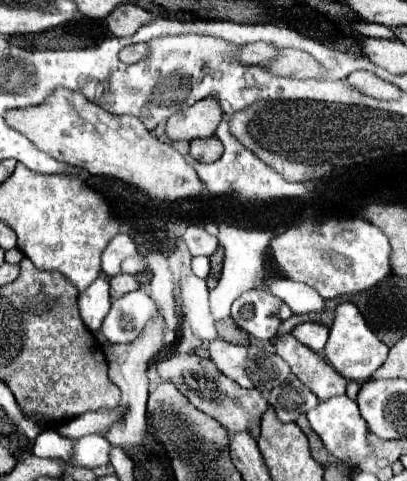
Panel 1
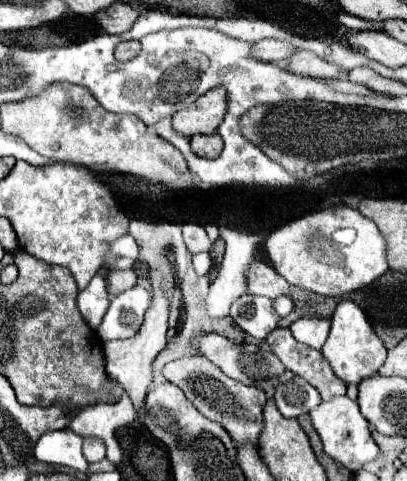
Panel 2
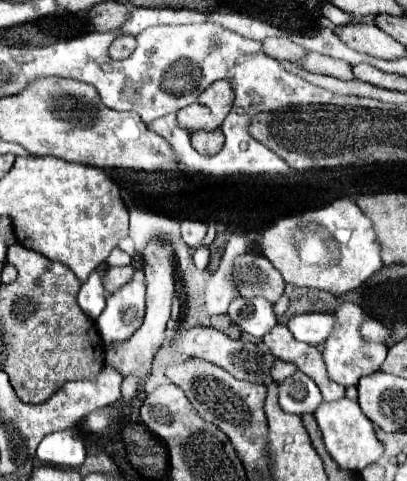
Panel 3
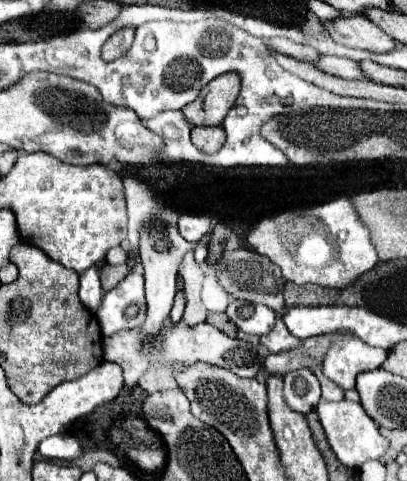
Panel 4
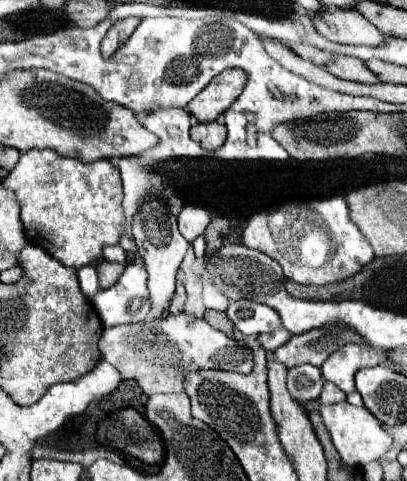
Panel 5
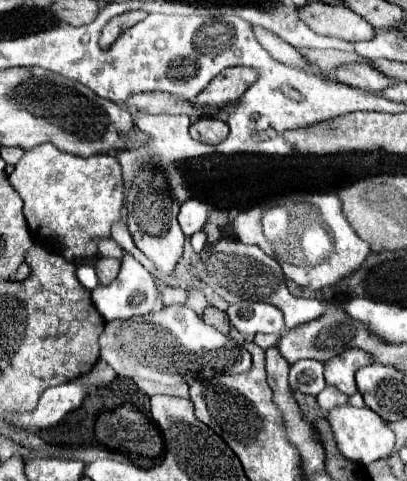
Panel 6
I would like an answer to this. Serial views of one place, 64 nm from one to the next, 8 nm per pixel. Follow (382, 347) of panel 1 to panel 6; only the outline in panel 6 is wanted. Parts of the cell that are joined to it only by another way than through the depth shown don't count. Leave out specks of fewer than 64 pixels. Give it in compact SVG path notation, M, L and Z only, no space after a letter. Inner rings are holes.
M350 348L348 352L342 352L326 362L326 370L324 370L326 384L338 388L346 396L352 396L358 392L354 374L358 368L362 368L366 364L372 364L372 356L368 356L368 352L364 352L364 350Z

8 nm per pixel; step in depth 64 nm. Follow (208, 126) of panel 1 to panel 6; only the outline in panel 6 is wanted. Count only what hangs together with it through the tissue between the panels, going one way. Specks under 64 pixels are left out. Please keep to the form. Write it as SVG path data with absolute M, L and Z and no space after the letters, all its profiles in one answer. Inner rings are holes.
M234 66L234 68L226 68L224 72L220 72L220 76L216 76L194 100L194 104L204 106L224 106L230 102L240 100L240 96L256 82L258 72L254 68L248 66Z

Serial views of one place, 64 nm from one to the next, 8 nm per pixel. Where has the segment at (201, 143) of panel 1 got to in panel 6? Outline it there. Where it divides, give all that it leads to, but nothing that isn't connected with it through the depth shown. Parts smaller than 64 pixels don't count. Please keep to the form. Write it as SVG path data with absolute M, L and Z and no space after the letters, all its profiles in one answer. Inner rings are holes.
M204 116L204 118L198 118L194 124L190 124L190 136L206 144L218 144L228 136L228 124L222 120Z

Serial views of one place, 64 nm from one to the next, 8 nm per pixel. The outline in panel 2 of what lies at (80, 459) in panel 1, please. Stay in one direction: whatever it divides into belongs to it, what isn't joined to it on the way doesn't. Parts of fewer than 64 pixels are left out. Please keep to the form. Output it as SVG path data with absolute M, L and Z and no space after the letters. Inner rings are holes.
M84 438L82 450L84 450L84 458L88 462L100 462L106 456L106 446L100 438Z

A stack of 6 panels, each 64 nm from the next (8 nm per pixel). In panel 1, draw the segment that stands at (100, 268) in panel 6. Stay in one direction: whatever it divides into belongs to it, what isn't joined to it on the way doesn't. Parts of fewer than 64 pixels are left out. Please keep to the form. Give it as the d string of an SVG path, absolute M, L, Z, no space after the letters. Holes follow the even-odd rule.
M118 274L118 276L110 278L110 296L112 298L124 296L136 288L138 288L138 280L132 274Z

